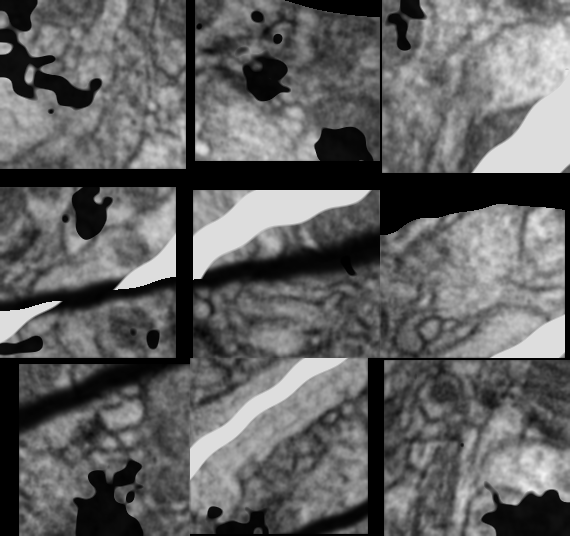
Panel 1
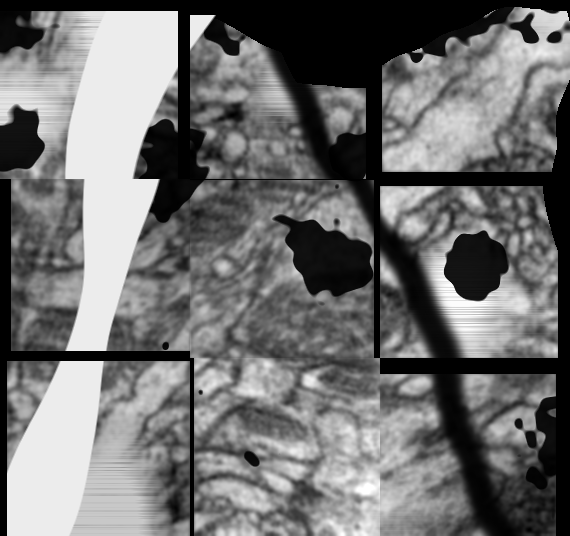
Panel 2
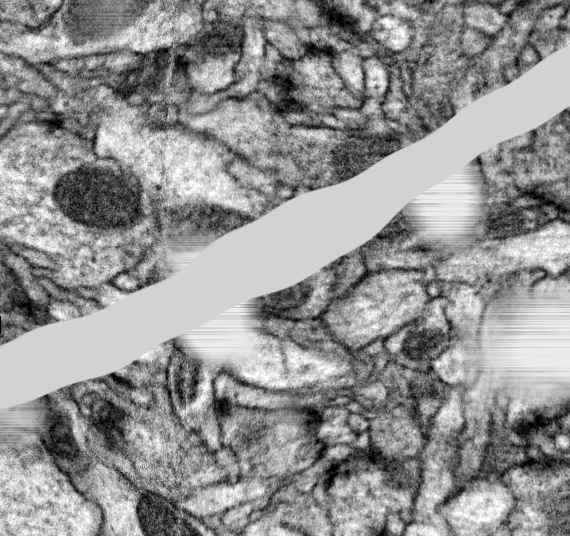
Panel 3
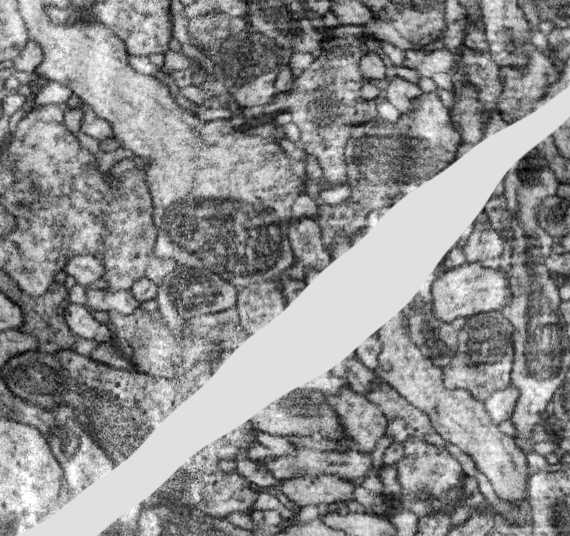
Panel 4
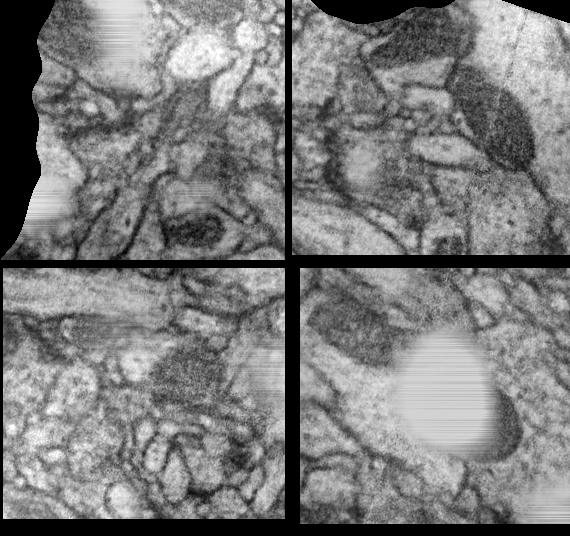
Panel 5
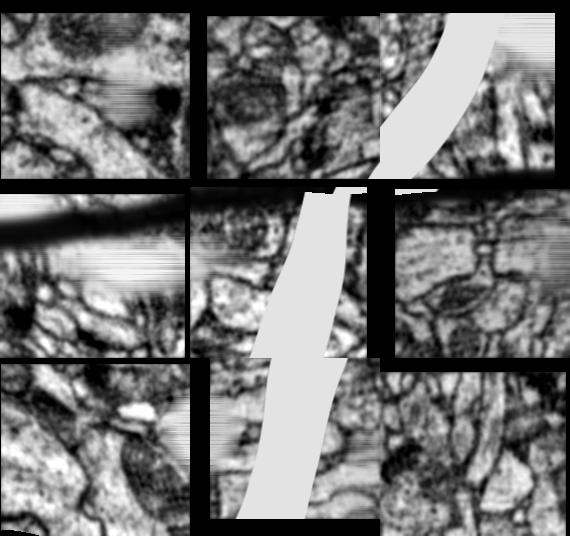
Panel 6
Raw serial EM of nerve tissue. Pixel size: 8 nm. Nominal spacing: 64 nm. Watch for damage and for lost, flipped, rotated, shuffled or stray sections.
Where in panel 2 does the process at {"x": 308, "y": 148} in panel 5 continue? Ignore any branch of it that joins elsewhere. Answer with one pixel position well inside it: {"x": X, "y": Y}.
{"x": 200, "y": 419}

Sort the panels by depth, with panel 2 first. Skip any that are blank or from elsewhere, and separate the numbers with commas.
2, 4, 1, 6, 3, 5

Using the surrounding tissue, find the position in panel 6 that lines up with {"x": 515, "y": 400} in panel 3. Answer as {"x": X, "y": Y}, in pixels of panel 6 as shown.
{"x": 552, "y": 342}

